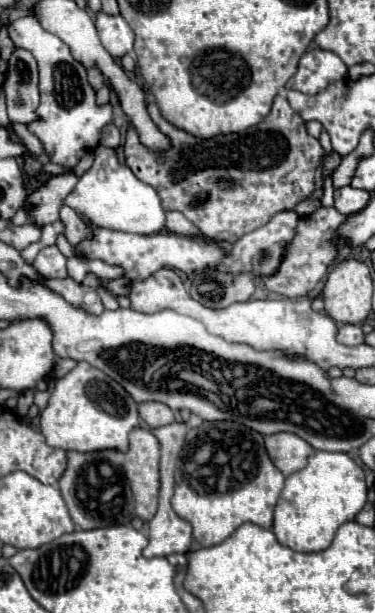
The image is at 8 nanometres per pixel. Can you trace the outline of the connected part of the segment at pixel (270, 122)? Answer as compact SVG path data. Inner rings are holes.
M282 88L278 92L270 114L260 124L256 124L240 134L224 134L224 136L216 136L210 140L196 138L196 136L172 126L168 120L162 118L154 100L150 100L146 108L148 108L152 122L170 140L170 146L162 152L154 152L150 148L146 148L140 142L136 128L132 124L128 124L126 142L124 142L126 164L138 180L142 180L144 184L152 186L158 192L164 212L172 212L172 210L182 212L190 222L194 222L202 230L202 234L206 234L214 240L236 242L240 236L264 226L274 214L278 214L282 210L292 210L300 200L312 196L314 170L316 170L318 160L324 154L324 150L322 150L320 142L306 132L304 120L290 108L290 104L286 100L286 88Z

